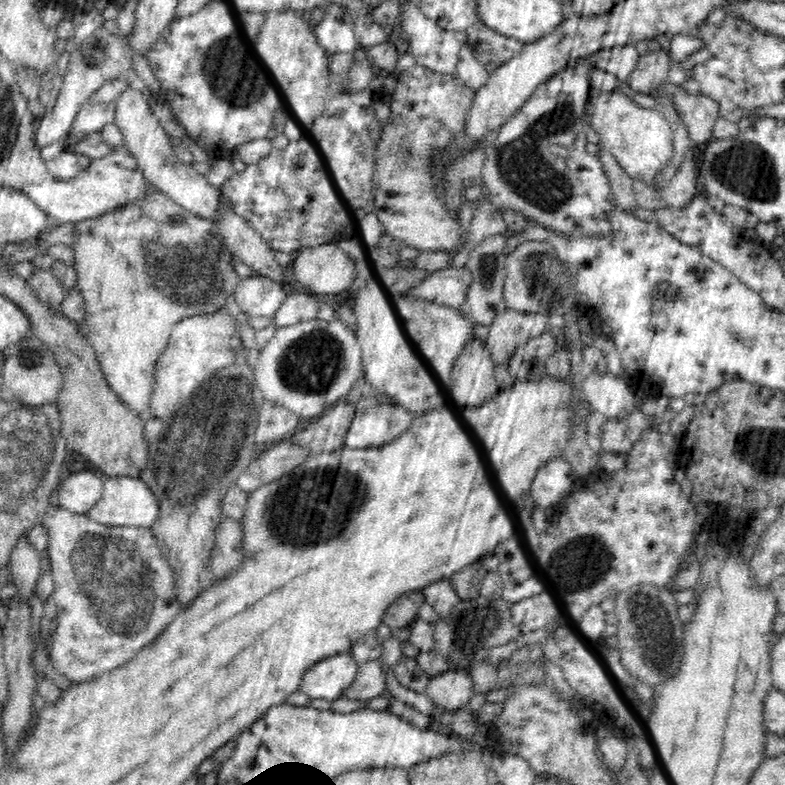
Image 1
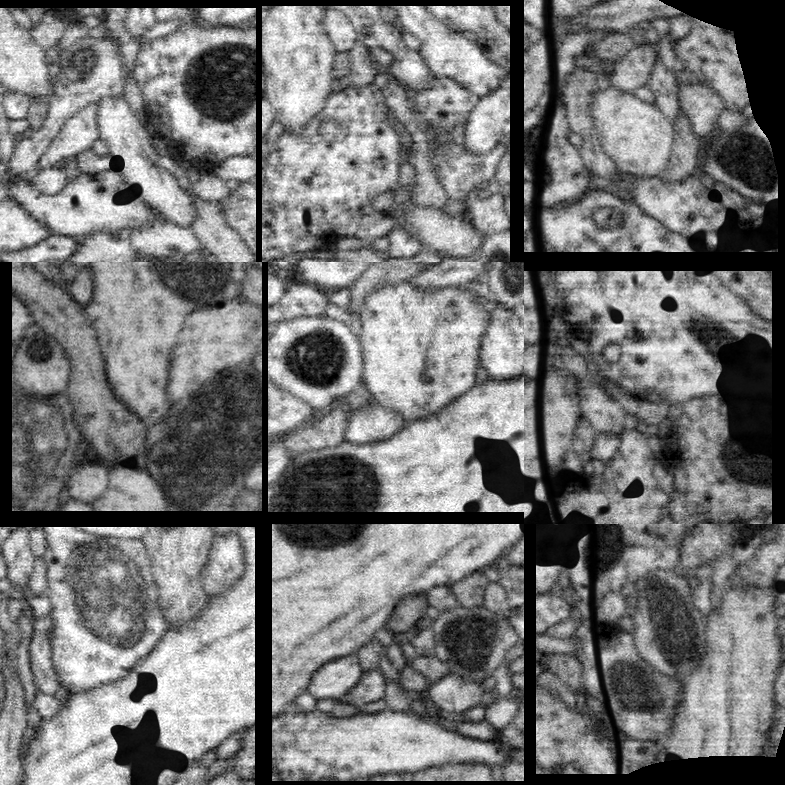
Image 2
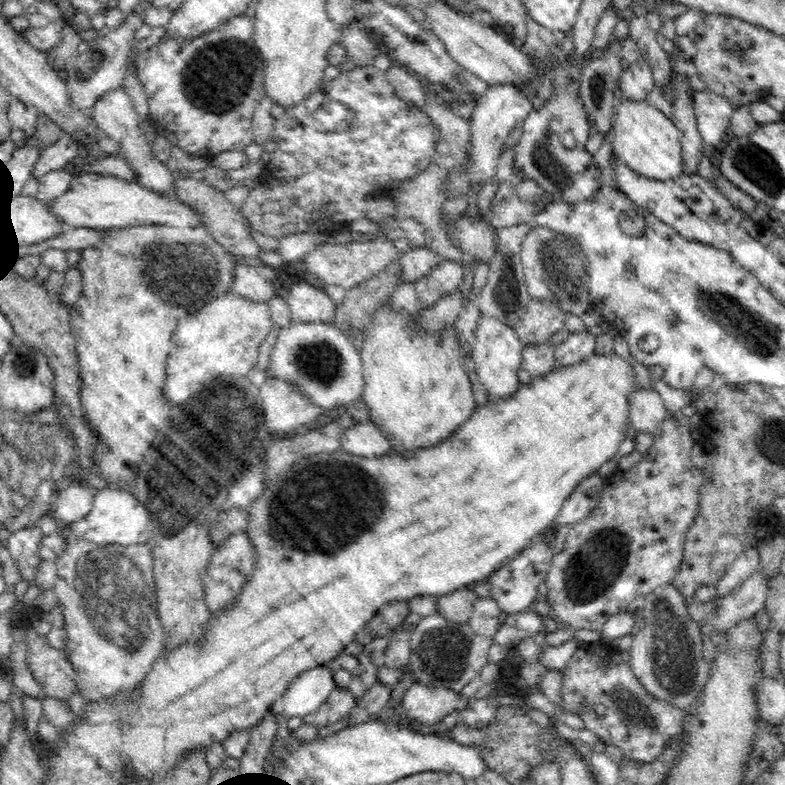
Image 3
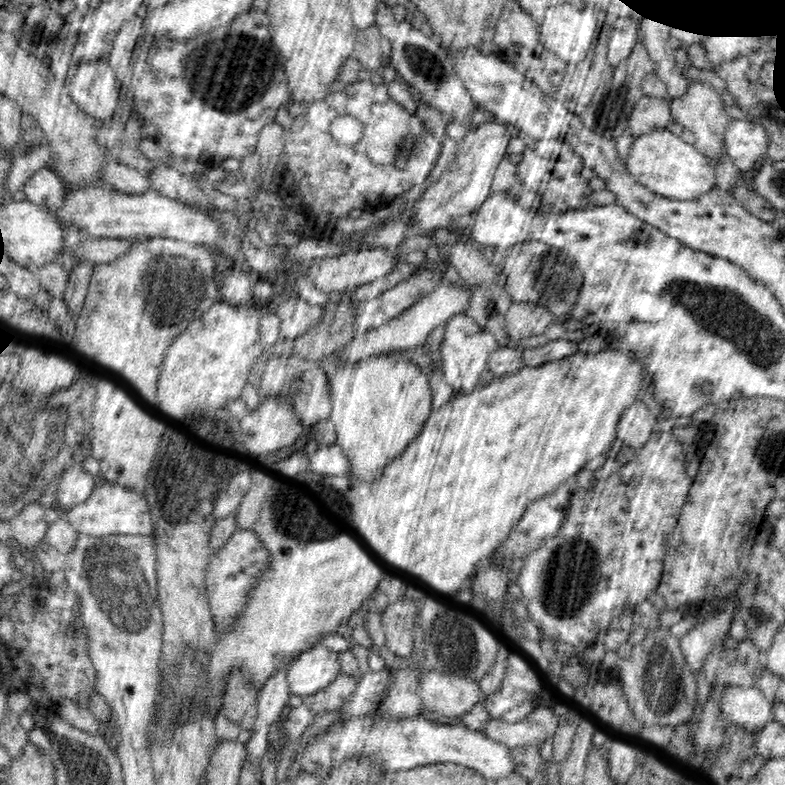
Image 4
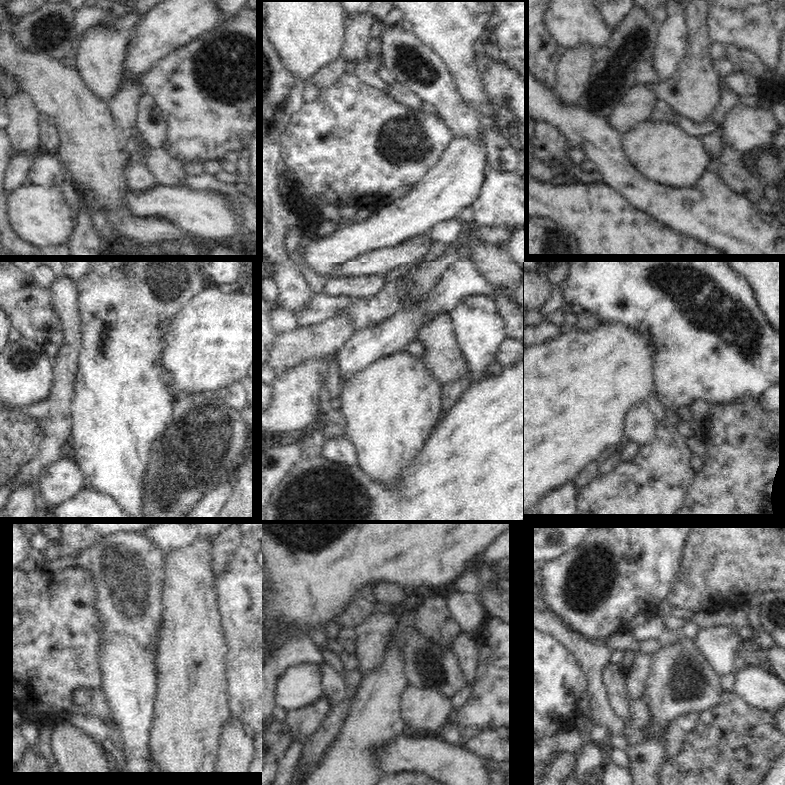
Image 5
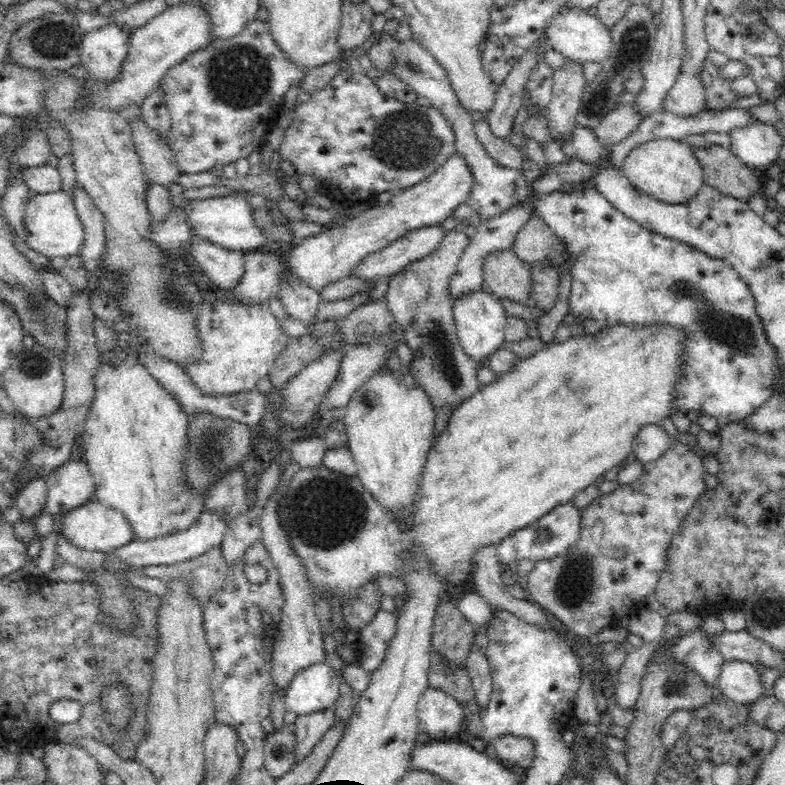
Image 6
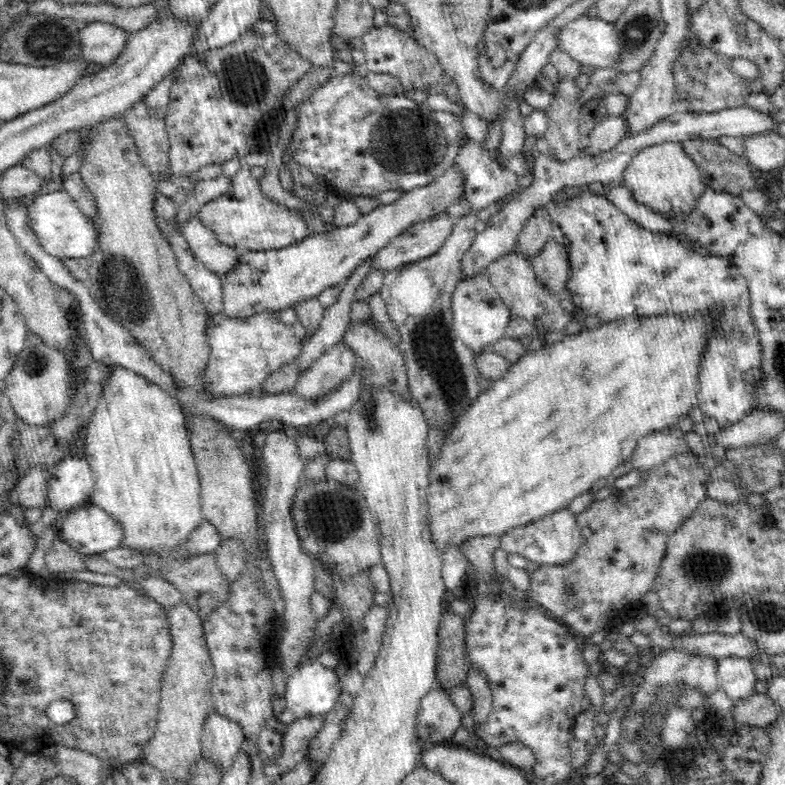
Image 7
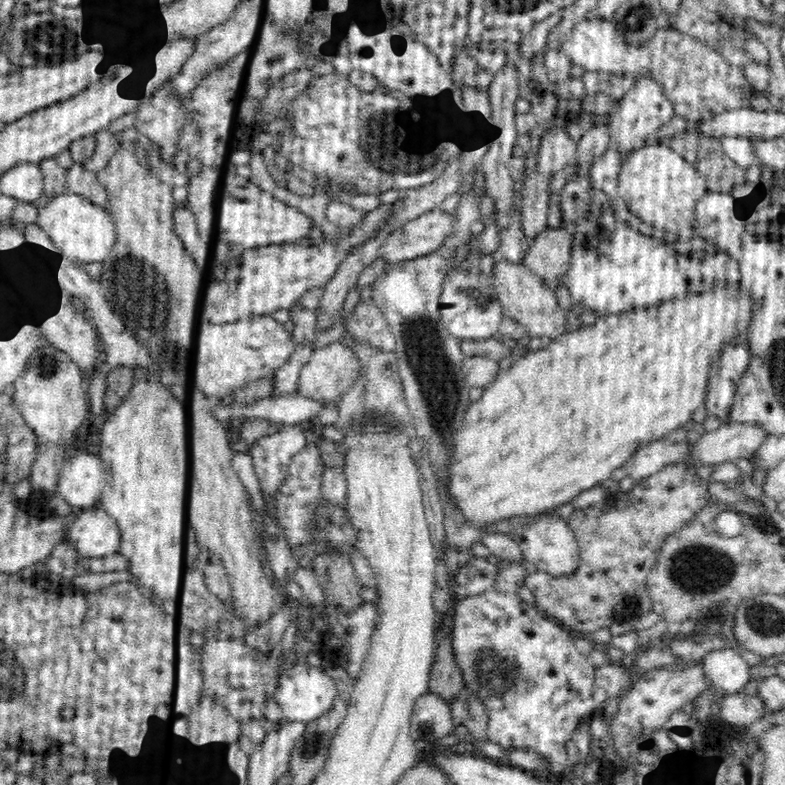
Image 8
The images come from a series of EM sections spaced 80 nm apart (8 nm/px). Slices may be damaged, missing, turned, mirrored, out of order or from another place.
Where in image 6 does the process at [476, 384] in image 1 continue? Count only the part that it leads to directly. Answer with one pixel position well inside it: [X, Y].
[480, 318]

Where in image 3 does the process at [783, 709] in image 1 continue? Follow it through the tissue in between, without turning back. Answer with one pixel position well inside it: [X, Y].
[776, 705]

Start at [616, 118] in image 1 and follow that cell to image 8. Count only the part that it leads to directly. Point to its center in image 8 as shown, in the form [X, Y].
[662, 189]

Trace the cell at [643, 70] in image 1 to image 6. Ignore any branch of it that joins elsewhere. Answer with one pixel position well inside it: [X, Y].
[622, 122]

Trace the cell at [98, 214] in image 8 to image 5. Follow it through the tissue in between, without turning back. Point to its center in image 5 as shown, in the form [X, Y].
[40, 215]

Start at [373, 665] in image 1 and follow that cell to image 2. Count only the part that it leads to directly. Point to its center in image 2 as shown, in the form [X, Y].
[371, 687]

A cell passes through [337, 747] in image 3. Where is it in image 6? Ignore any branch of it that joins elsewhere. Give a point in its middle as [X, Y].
[481, 778]

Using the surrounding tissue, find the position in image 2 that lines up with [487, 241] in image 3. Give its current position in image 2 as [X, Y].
[477, 246]

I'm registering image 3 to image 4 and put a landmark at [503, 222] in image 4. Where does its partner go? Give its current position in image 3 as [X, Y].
[513, 204]

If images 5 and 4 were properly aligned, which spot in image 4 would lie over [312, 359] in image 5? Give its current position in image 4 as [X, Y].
[304, 371]

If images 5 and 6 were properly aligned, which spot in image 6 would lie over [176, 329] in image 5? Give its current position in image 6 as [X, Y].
[186, 336]

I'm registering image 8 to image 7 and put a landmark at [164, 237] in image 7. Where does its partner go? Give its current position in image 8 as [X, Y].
[179, 239]

